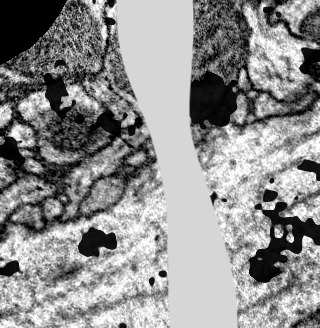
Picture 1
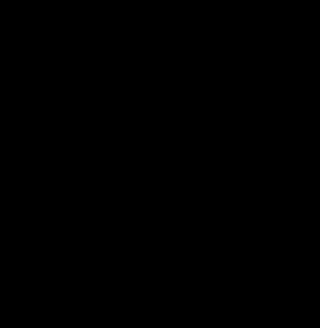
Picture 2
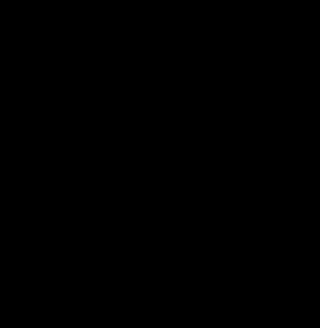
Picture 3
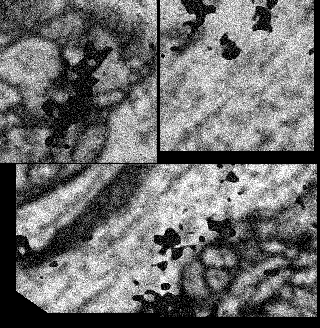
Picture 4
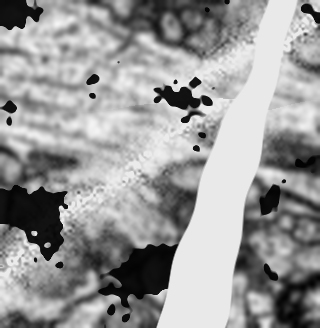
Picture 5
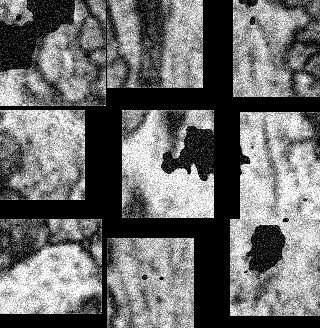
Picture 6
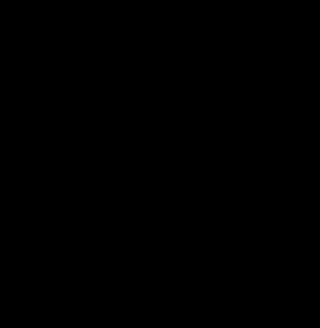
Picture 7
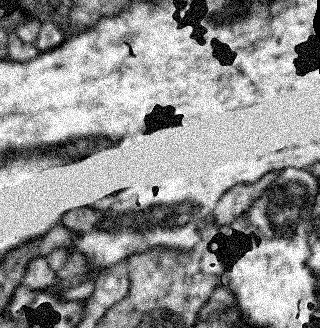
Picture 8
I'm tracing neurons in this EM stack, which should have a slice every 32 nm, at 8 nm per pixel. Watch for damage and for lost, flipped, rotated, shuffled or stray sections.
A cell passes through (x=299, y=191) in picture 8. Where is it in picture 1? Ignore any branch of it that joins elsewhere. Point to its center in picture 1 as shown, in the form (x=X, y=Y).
(x=276, y=60)

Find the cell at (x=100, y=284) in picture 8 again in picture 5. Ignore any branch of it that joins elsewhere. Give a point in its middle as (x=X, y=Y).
(x=152, y=197)

